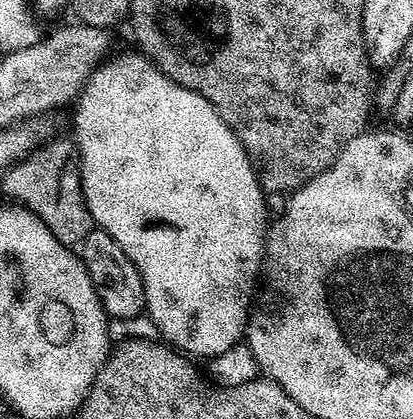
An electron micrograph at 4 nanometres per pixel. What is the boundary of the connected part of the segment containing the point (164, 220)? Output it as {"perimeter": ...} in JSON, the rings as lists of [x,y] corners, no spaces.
{"perimeter":[[[142,54],[123,55],[120,59],[112,58],[104,62],[92,73],[87,84],[77,96],[79,108],[75,111],[75,132],[73,138],[79,153],[79,172],[83,182],[83,196],[91,214],[94,226],[98,230],[109,233],[117,245],[133,261],[141,281],[145,285],[146,314],[151,314],[155,327],[160,331],[162,338],[170,346],[186,353],[188,356],[207,355],[214,357],[225,353],[234,343],[244,338],[247,329],[247,320],[253,310],[251,294],[255,291],[255,282],[260,282],[261,272],[265,267],[265,248],[267,246],[267,232],[269,218],[267,219],[267,203],[259,179],[255,176],[253,165],[237,137],[217,117],[213,105],[205,101],[193,89],[185,89],[174,83],[169,76],[157,70],[154,63]]]}

